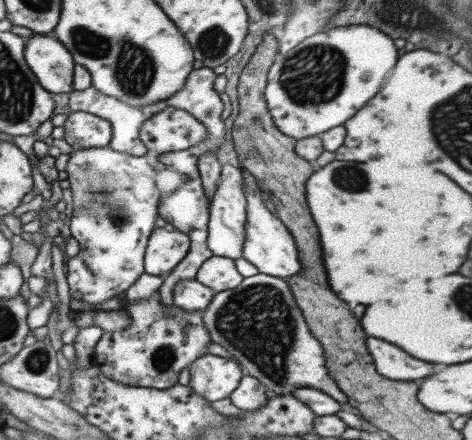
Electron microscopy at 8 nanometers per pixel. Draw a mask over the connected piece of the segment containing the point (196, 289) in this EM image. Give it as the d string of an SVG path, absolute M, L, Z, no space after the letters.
M182 279L174 285L174 305L184 311L204 311L217 292L194 279Z

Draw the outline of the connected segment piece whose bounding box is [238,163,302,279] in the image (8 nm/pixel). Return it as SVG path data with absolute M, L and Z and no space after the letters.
M238 166L242 172L243 183L246 184L246 209L248 209L248 222L246 222L246 242L242 248L242 257L253 264L260 273L276 278L290 278L296 276L302 270L302 263L298 259L296 241L288 227L268 210L263 202L262 191L257 180L246 168Z

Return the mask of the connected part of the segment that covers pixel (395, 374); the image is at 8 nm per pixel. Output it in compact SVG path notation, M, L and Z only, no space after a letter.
M368 335L366 347L378 374L390 381L420 382L433 374L433 363L420 361L391 342Z

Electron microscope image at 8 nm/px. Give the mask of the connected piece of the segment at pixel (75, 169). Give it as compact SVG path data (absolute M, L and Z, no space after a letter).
M108 147L73 148L65 171L73 191L73 217L69 219L70 234L80 245L80 252L65 262L65 273L72 300L84 306L98 305L126 292L130 285L145 272L143 265L148 239L158 218L161 194L156 187L158 172L167 169L154 154L124 153Z

